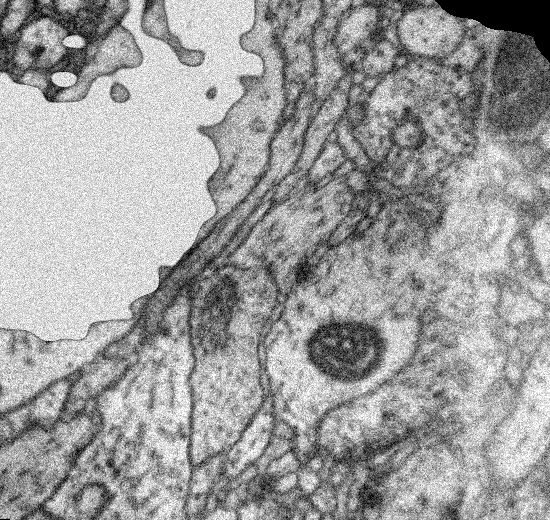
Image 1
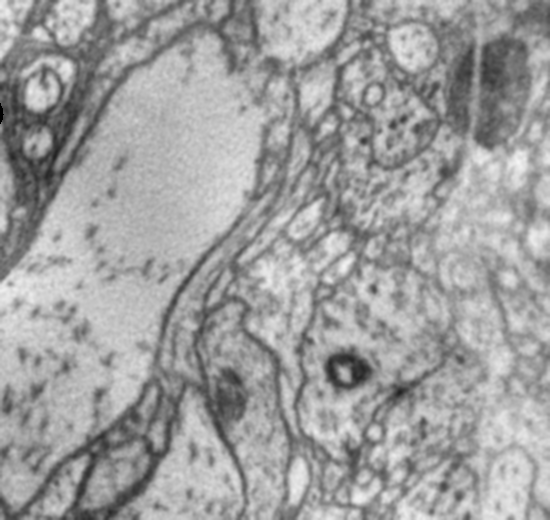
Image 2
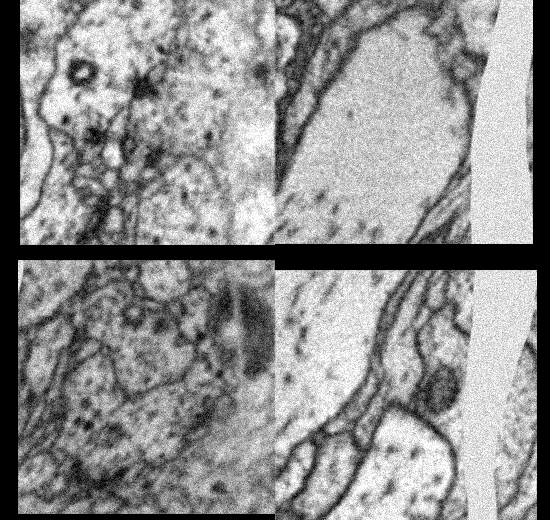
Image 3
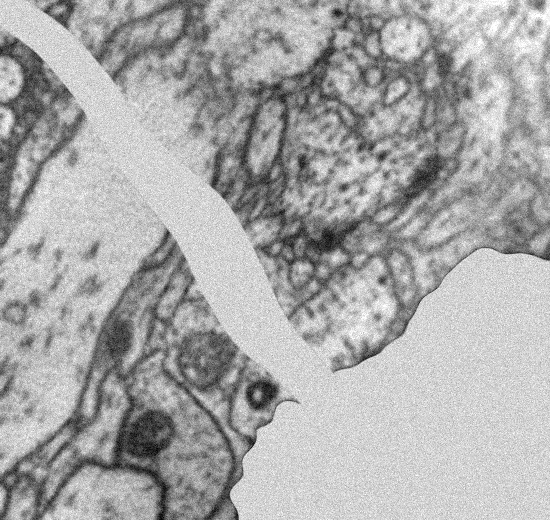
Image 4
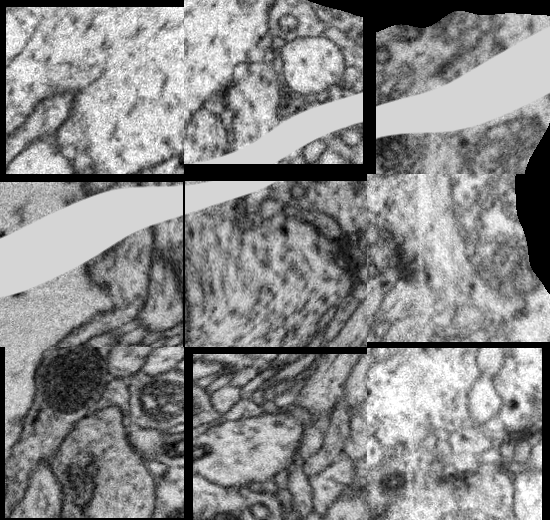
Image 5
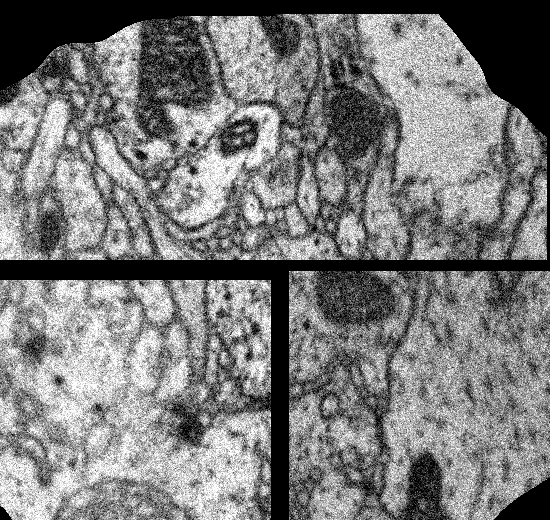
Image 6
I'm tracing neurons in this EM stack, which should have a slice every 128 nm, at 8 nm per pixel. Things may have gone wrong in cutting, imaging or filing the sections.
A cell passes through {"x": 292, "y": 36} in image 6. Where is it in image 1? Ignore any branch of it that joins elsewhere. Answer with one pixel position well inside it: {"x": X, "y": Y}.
{"x": 229, "y": 314}

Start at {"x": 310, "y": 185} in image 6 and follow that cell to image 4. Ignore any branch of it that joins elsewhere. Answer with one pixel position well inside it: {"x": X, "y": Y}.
{"x": 261, "y": 233}

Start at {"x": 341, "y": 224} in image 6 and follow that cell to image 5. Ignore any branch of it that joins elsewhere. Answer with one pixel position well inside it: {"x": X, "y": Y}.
{"x": 167, "y": 304}

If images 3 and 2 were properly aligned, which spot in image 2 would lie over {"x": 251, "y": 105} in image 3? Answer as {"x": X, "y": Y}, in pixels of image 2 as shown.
{"x": 501, "y": 409}

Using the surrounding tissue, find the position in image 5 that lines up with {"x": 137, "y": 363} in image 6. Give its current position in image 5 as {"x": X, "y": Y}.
{"x": 381, "y": 361}

